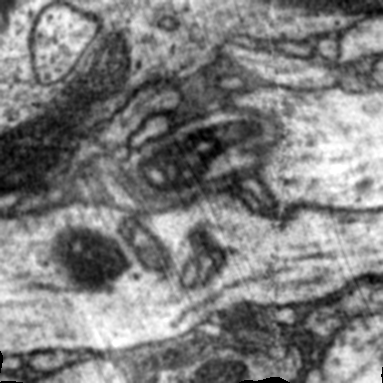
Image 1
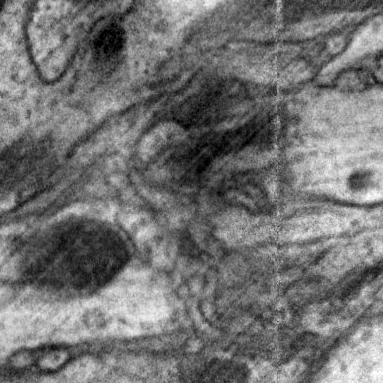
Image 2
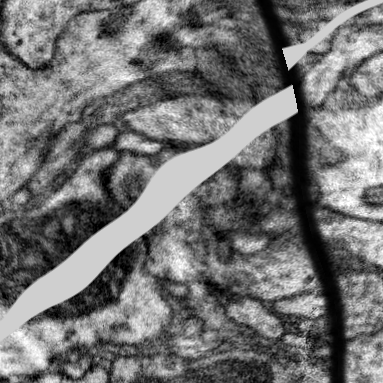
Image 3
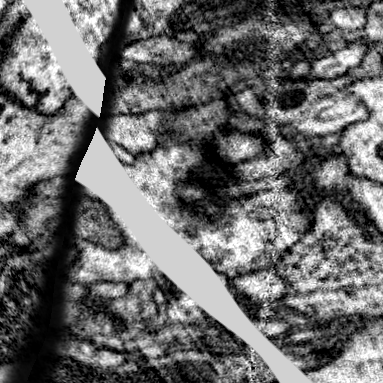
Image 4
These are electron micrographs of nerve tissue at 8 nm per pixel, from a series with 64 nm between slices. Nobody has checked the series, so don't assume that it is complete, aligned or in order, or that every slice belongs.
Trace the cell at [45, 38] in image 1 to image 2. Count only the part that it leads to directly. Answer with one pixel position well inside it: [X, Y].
[56, 23]

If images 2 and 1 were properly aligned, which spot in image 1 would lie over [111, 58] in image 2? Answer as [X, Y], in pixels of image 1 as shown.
[114, 60]

